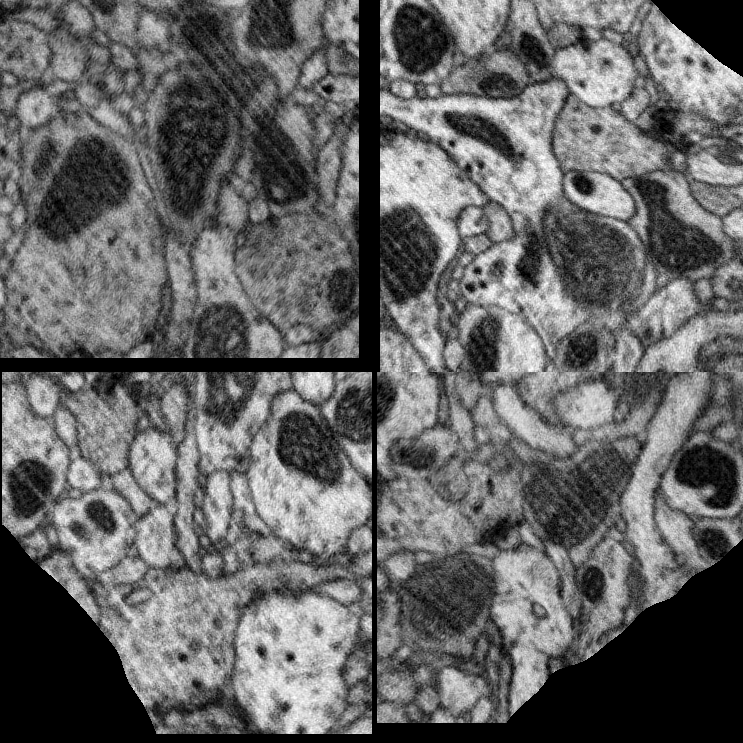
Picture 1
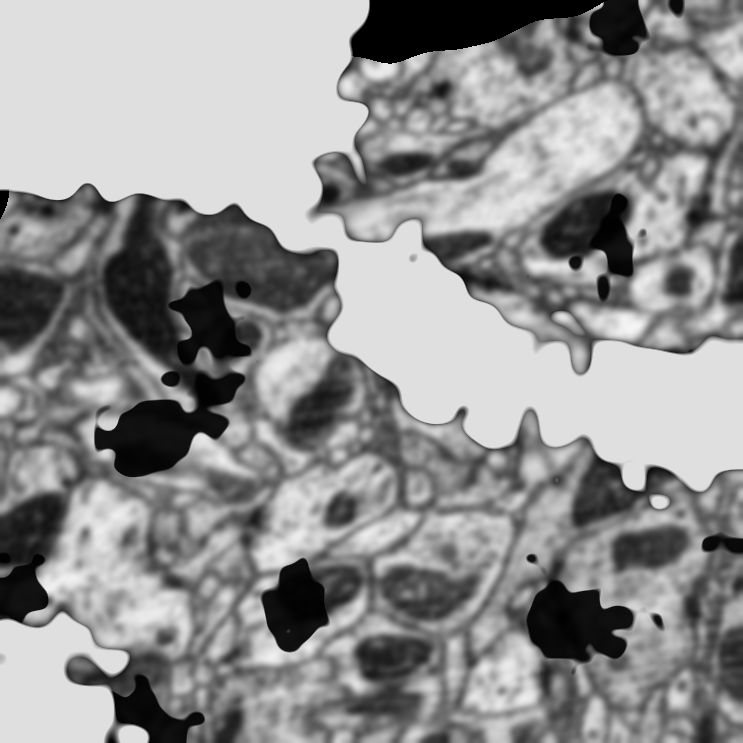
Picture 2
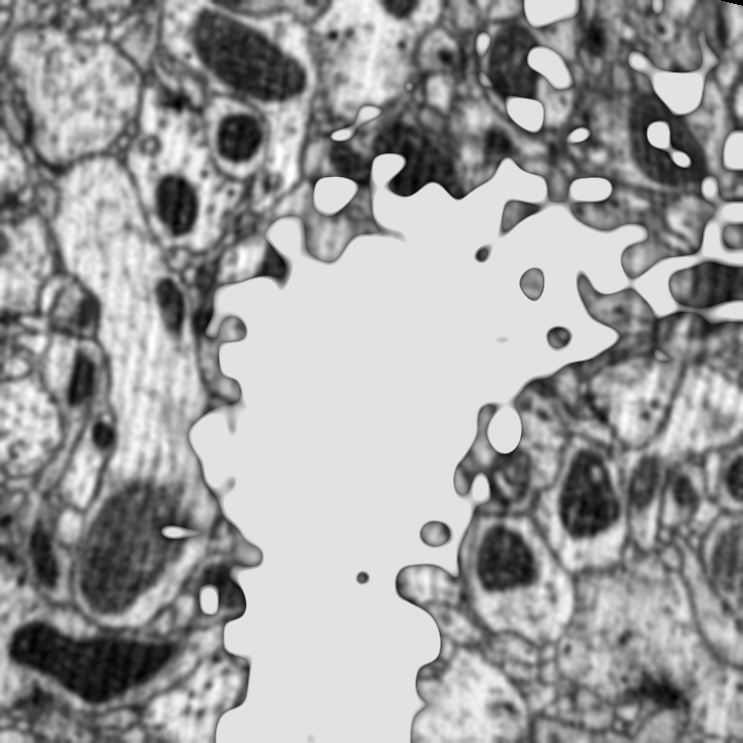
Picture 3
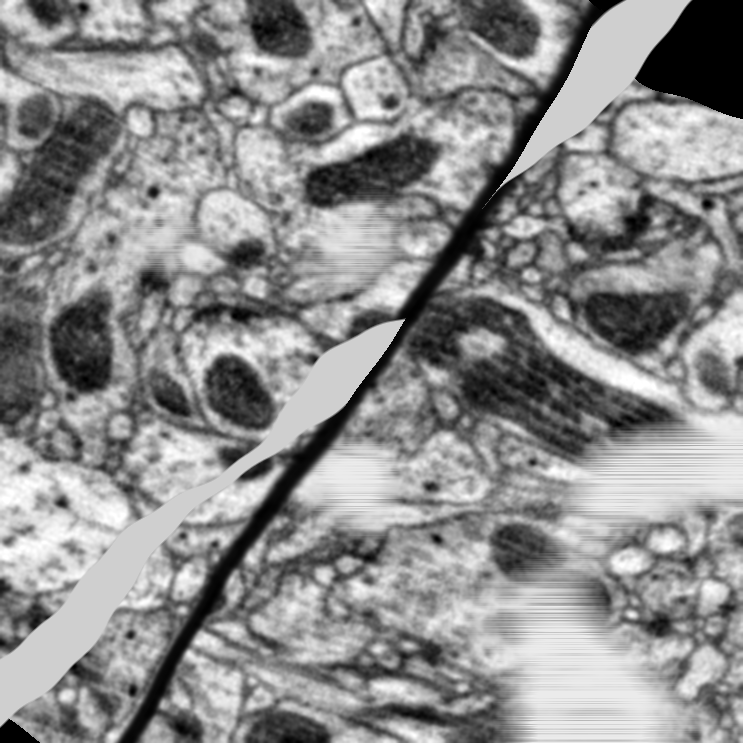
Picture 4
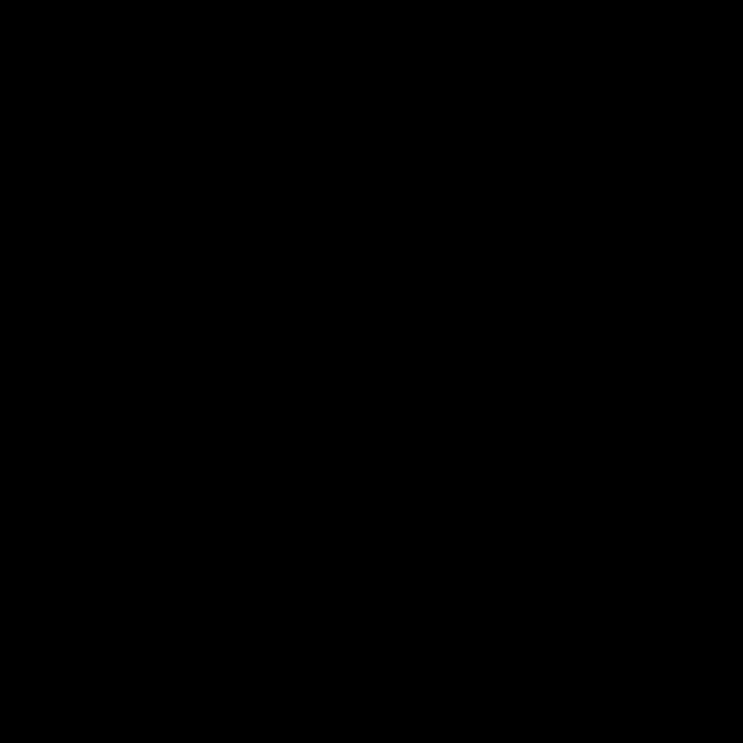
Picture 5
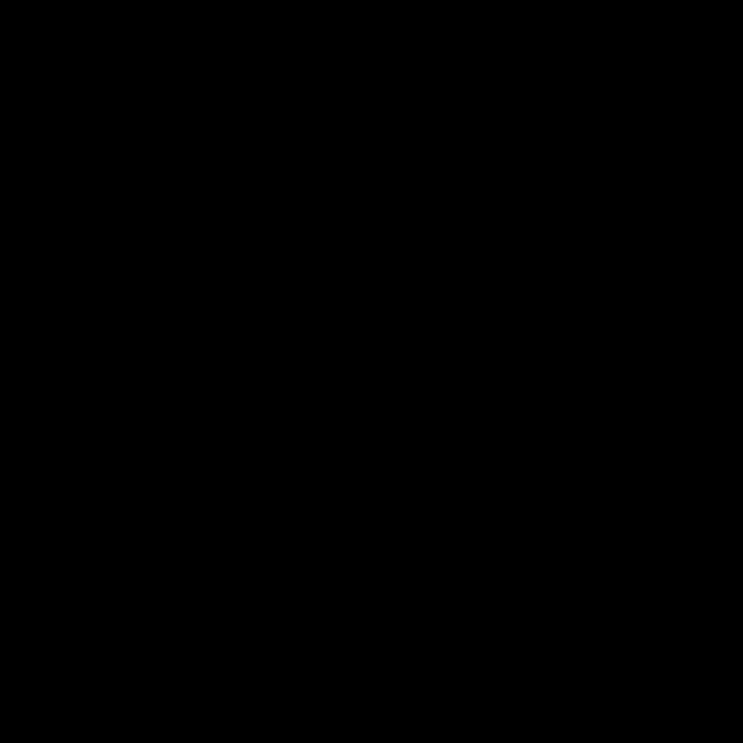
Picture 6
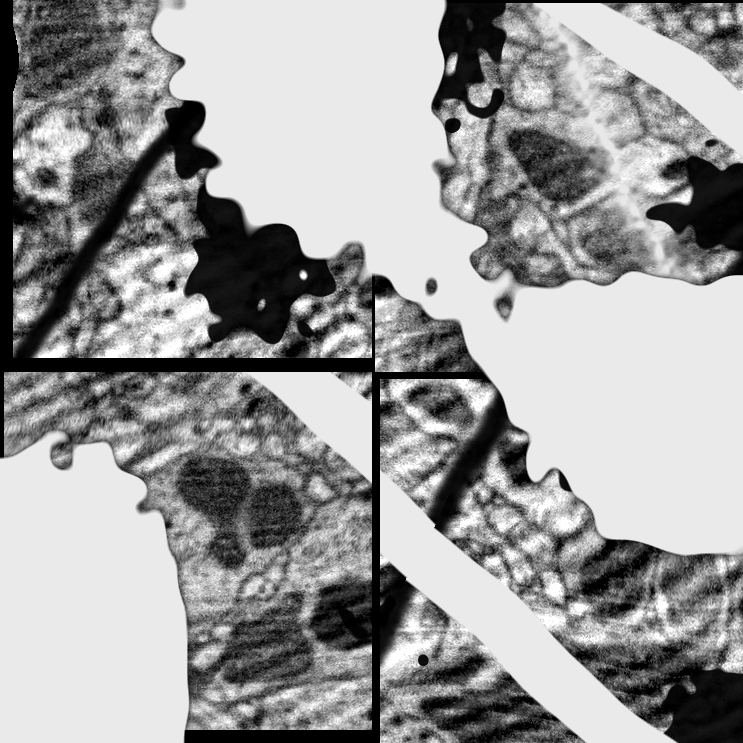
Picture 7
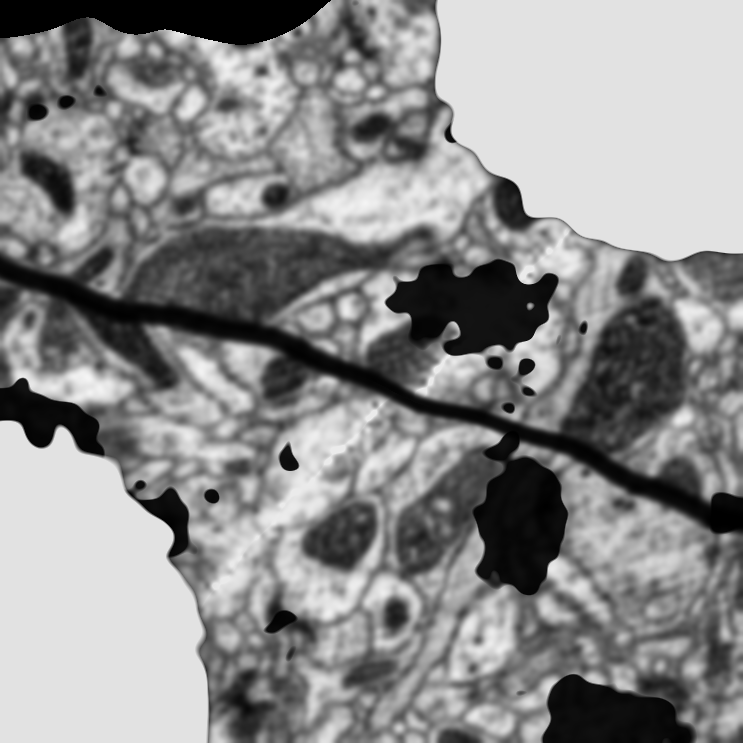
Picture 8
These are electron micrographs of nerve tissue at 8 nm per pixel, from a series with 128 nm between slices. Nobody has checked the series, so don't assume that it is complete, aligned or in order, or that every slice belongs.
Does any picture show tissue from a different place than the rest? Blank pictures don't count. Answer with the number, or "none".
none

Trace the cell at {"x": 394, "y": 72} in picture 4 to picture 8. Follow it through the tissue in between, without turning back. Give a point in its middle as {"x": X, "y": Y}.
{"x": 241, "y": 197}

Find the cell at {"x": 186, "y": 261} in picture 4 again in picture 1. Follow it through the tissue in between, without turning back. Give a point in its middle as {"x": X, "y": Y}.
{"x": 523, "y": 424}

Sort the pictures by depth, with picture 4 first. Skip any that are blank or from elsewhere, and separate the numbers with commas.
4, 7, 1, 8, 2, 3

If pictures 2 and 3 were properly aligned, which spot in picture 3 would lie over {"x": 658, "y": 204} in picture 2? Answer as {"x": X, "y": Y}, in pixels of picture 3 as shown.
{"x": 171, "y": 143}

